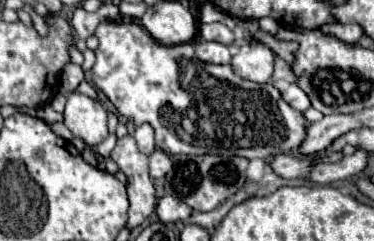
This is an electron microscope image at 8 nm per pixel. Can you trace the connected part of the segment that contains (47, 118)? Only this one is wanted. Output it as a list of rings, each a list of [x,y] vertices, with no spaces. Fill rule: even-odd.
[[[45,105],[44,108],[39,108],[37,111],[37,117],[44,120],[49,125],[57,121],[63,121],[63,115],[55,112],[50,105]]]

